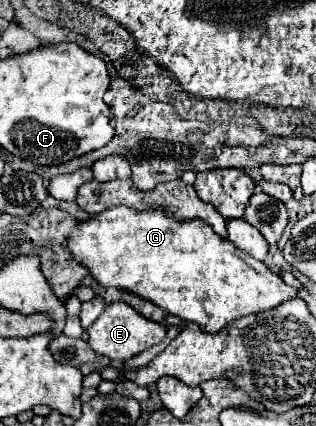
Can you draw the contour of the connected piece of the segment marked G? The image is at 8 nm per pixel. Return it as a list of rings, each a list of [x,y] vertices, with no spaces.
[[[127,206],[107,208],[91,220],[81,222],[69,236],[71,254],[91,270],[91,276],[105,288],[119,288],[139,294],[155,302],[165,312],[179,316],[185,322],[197,322],[203,332],[215,334],[237,318],[271,310],[291,298],[297,290],[287,286],[277,272],[265,262],[259,262],[245,252],[239,252],[229,240],[223,240],[201,220],[175,220],[159,210],[133,210]]]

